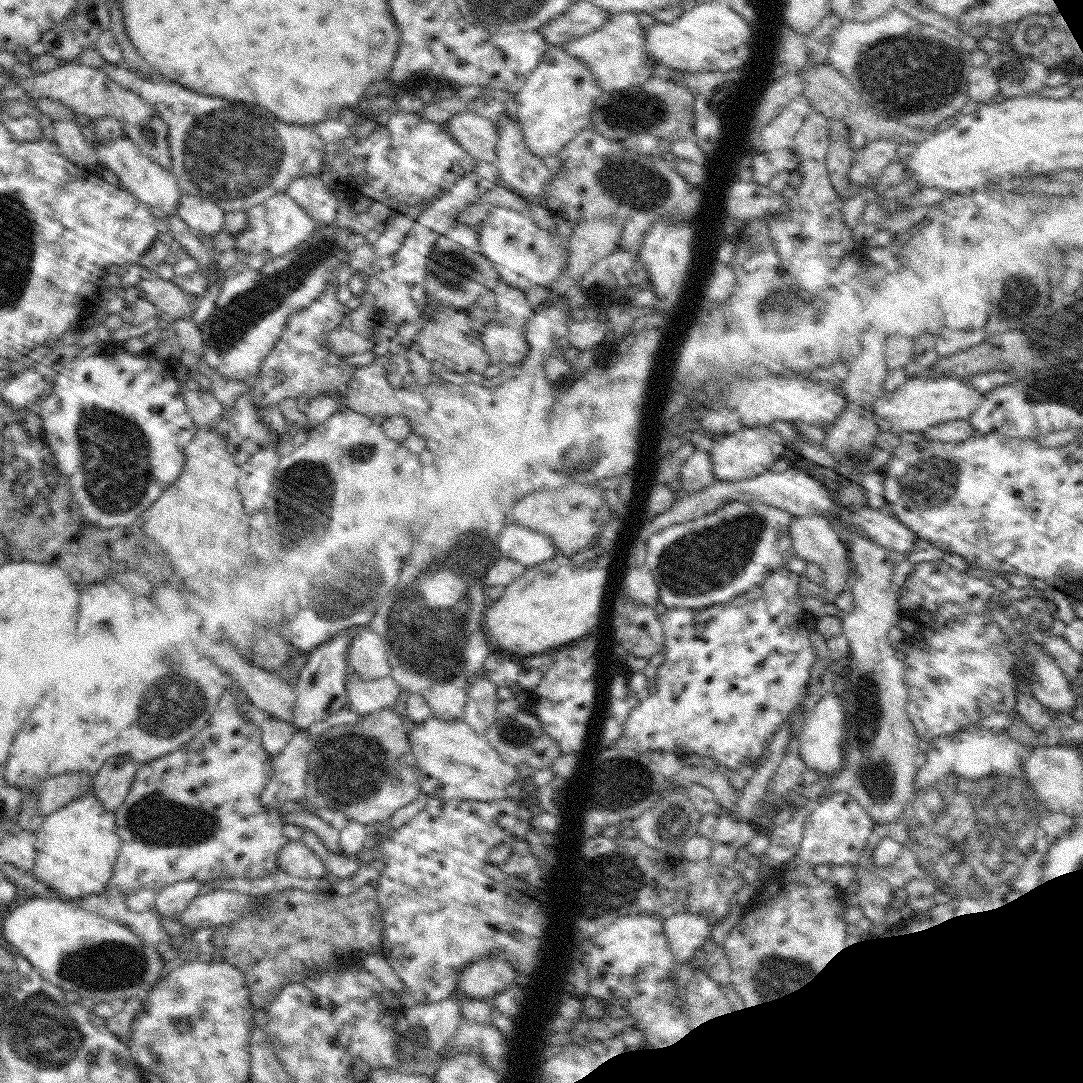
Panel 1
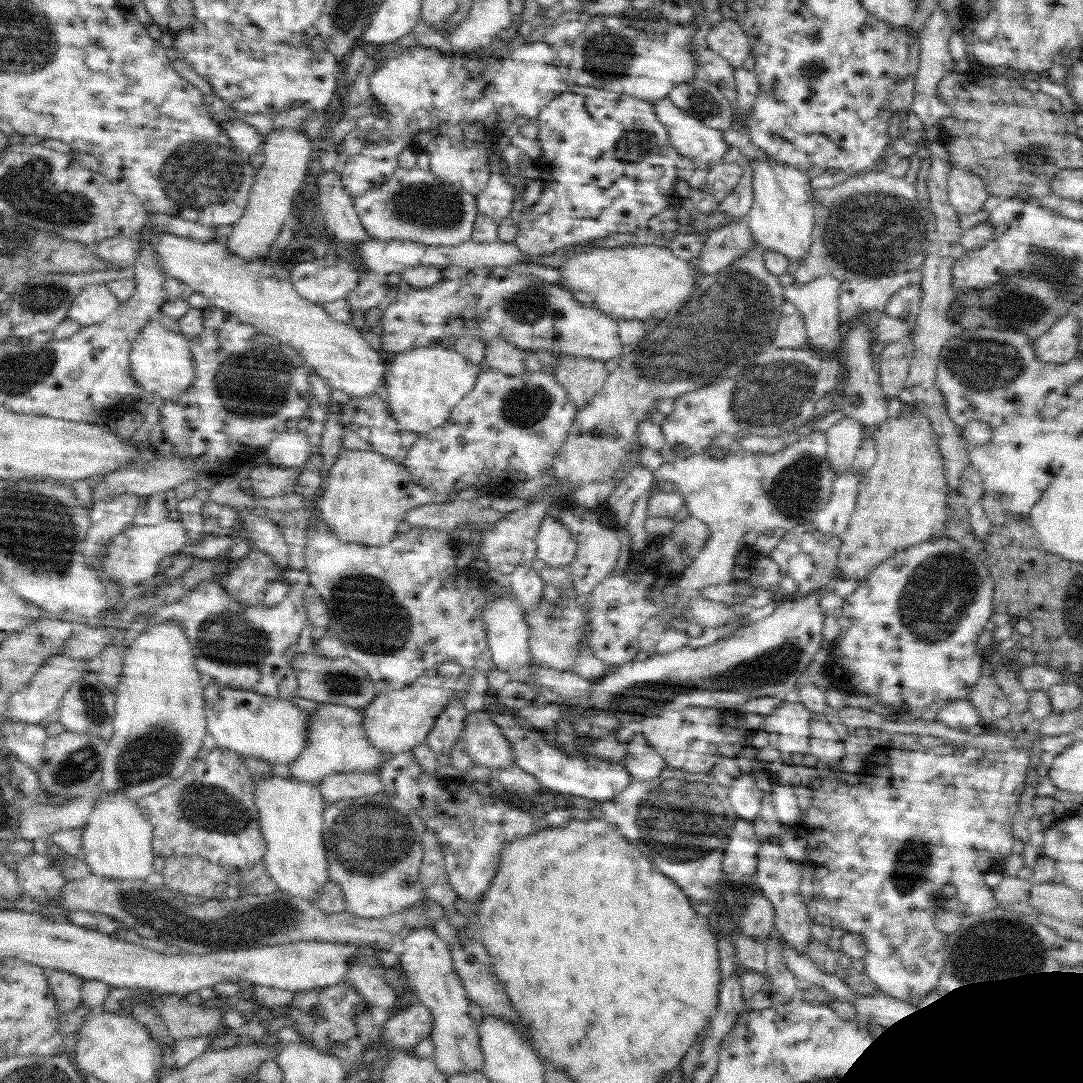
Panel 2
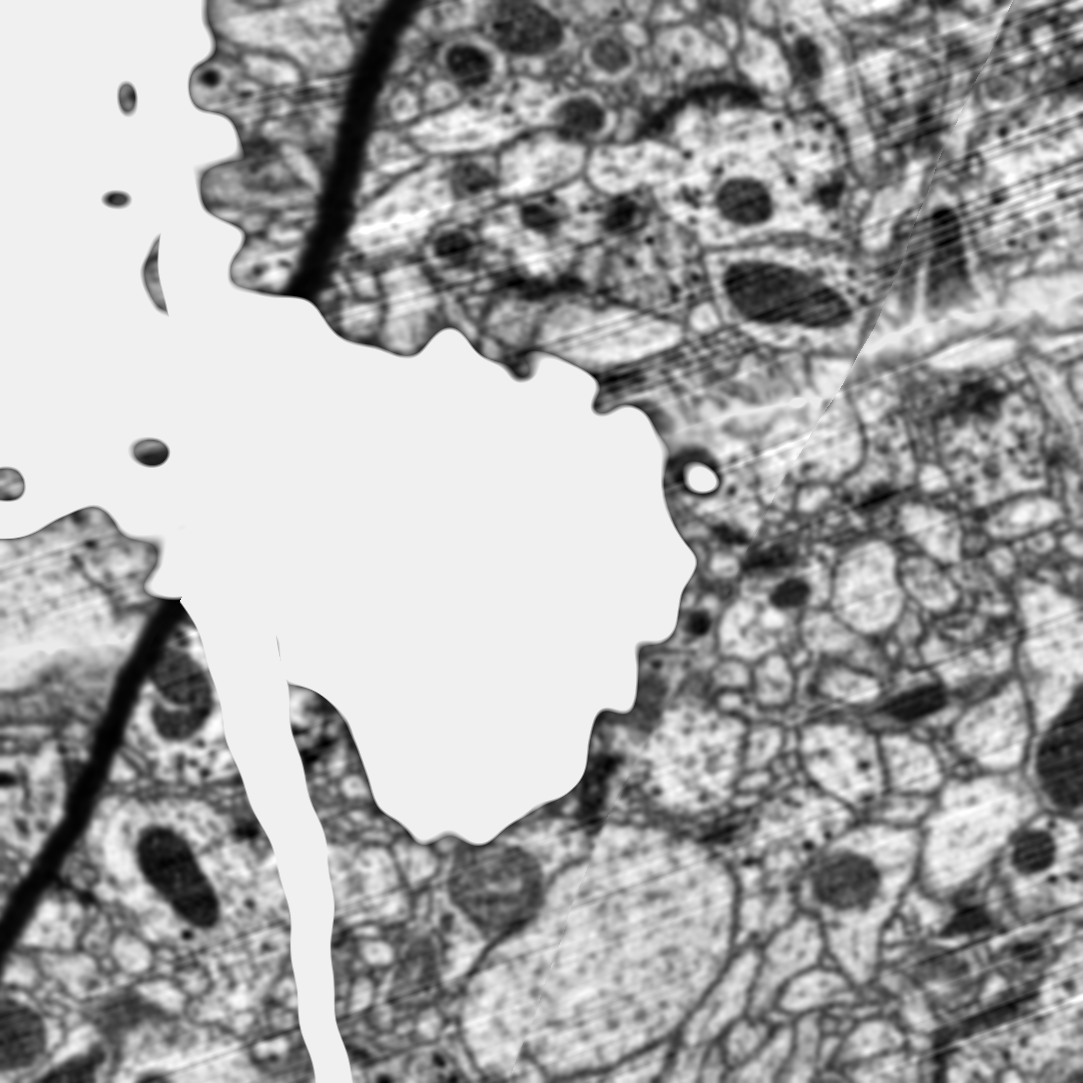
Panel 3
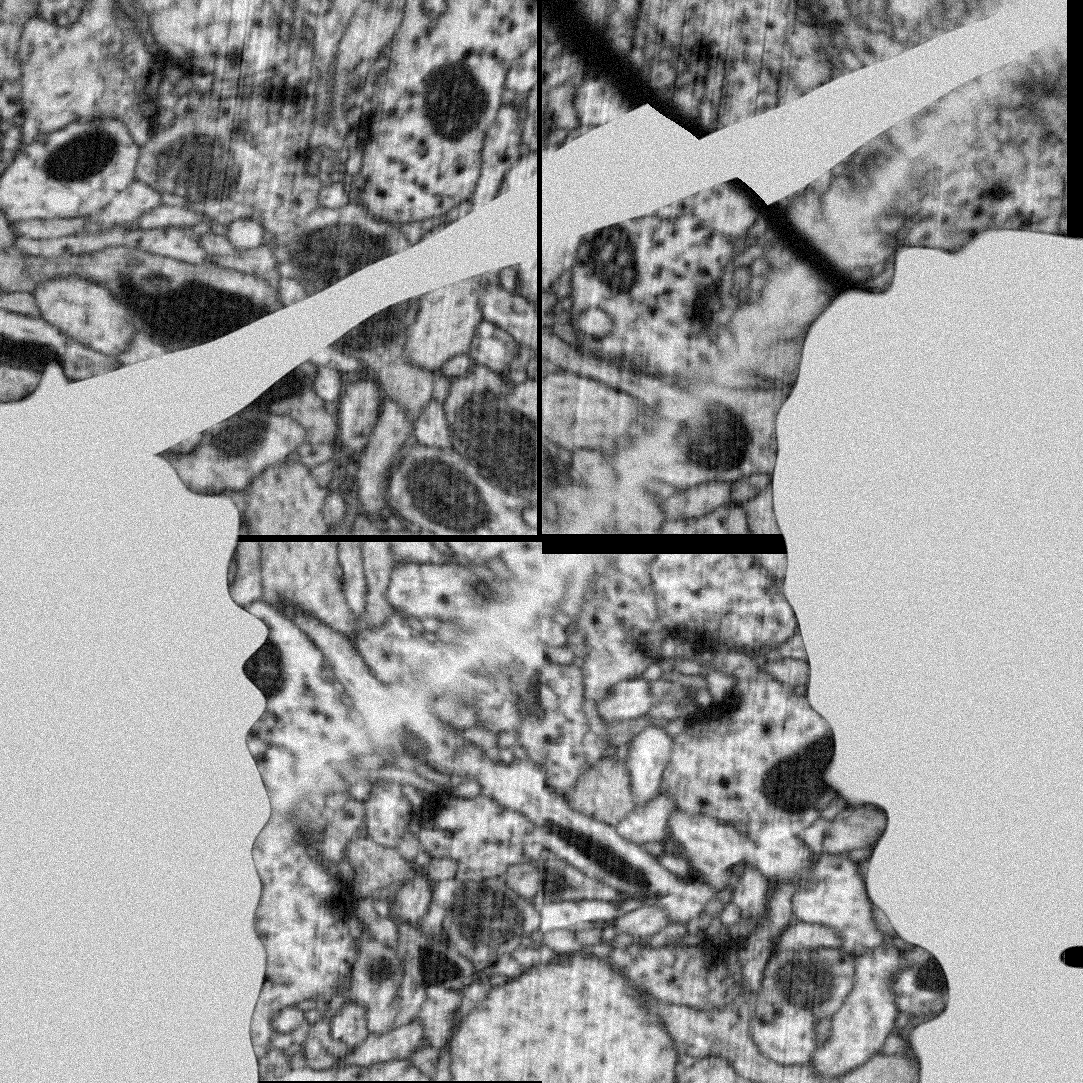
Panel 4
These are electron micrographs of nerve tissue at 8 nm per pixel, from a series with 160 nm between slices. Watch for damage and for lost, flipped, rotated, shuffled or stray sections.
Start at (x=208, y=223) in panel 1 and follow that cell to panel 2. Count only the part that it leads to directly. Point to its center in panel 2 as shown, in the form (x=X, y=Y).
(x=745, y=797)

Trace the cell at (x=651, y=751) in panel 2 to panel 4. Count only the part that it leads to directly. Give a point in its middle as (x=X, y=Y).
(x=524, y=879)

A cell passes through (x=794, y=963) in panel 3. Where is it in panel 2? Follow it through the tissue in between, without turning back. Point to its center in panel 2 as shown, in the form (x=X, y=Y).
(x=426, y=961)

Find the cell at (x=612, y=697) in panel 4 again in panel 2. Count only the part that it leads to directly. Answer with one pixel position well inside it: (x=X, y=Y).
(x=555, y=549)

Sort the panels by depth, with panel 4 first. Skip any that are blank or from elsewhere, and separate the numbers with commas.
4, 2, 1, 3

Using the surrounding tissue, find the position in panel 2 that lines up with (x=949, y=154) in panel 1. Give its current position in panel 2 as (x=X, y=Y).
(x=37, y=450)

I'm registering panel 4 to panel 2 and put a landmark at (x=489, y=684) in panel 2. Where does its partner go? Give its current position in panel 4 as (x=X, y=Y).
(x=682, y=835)

